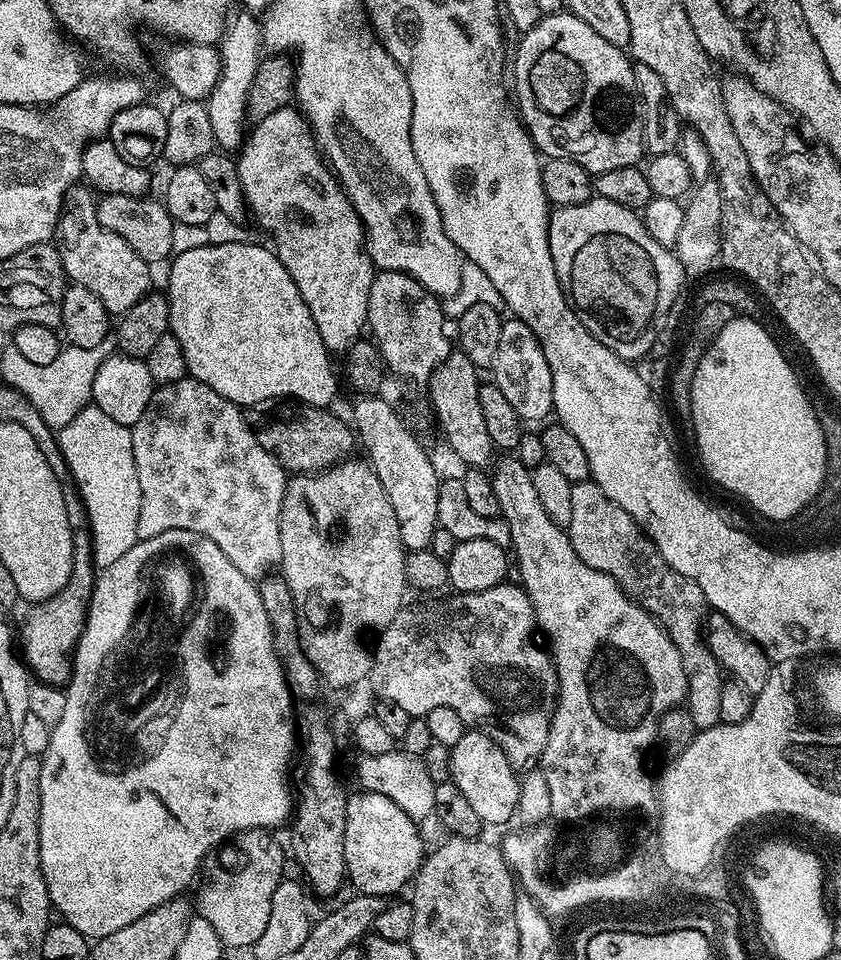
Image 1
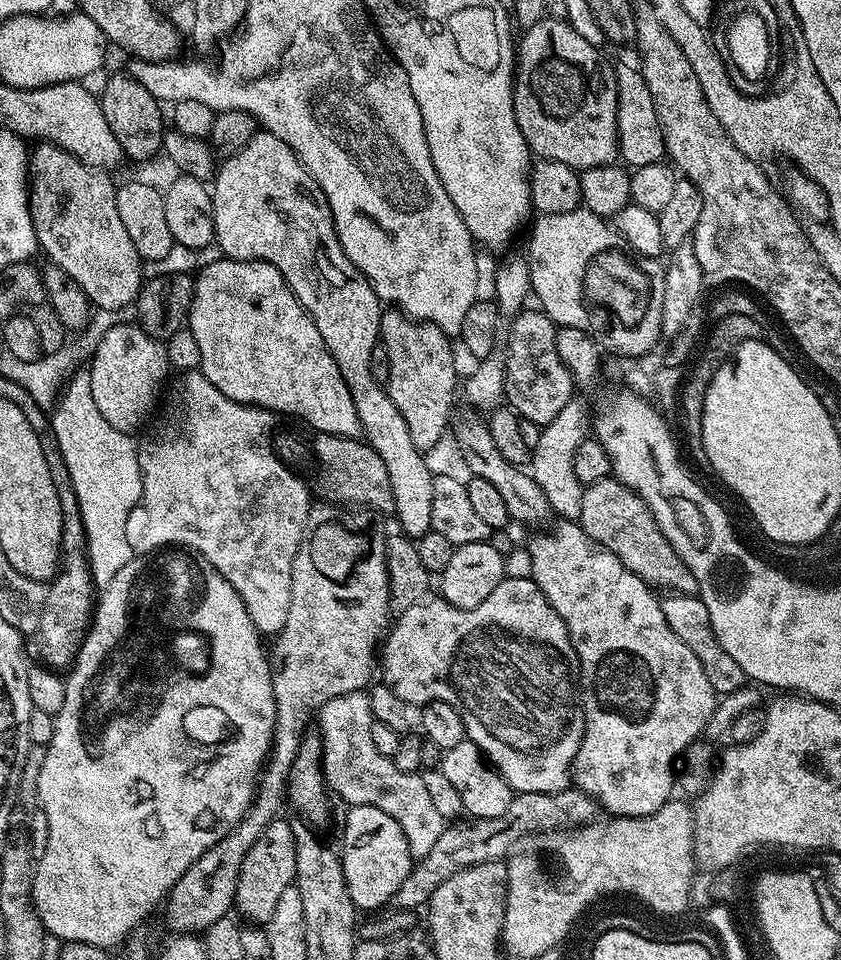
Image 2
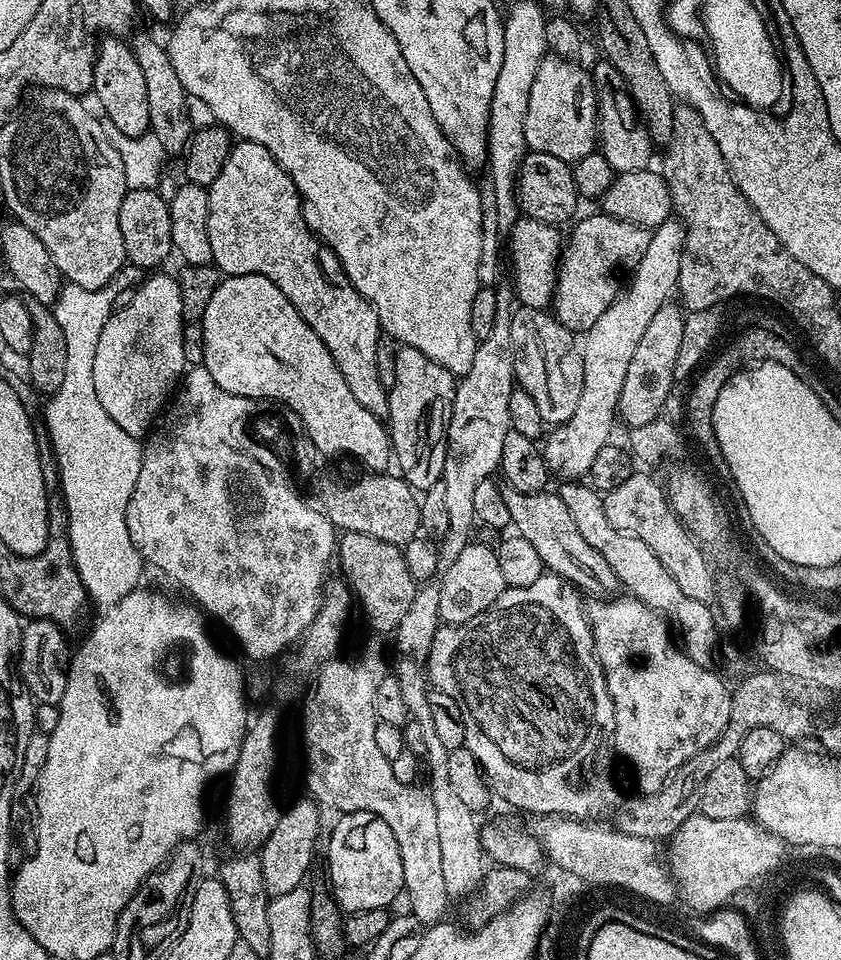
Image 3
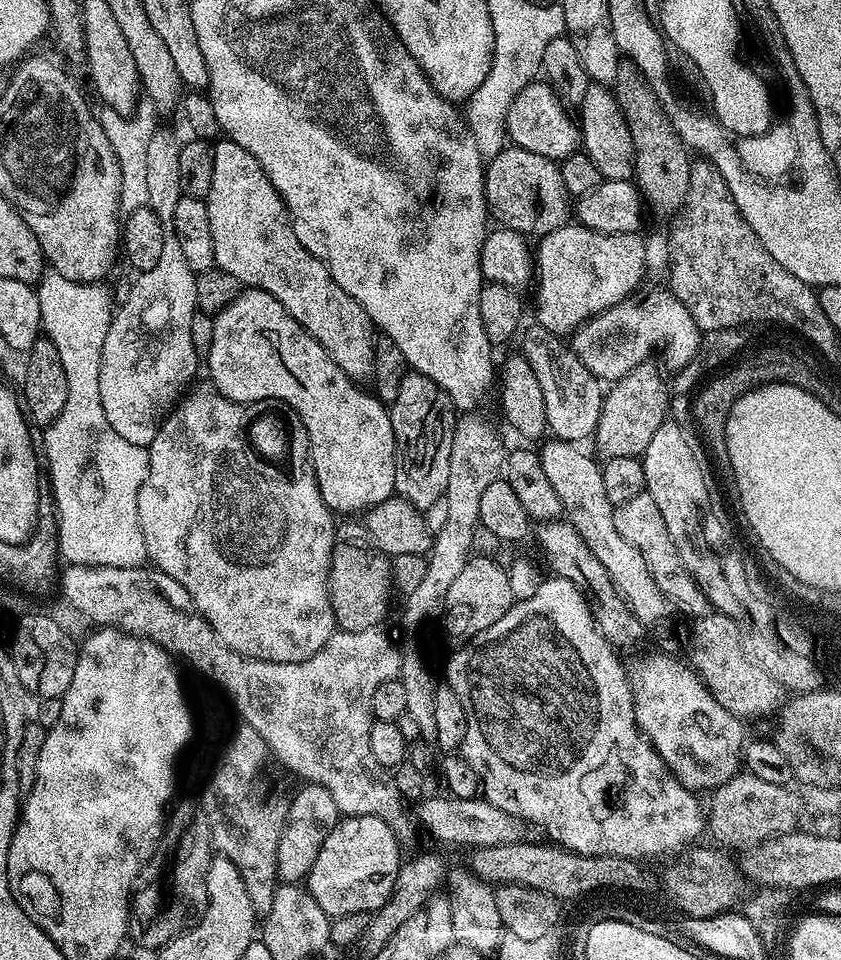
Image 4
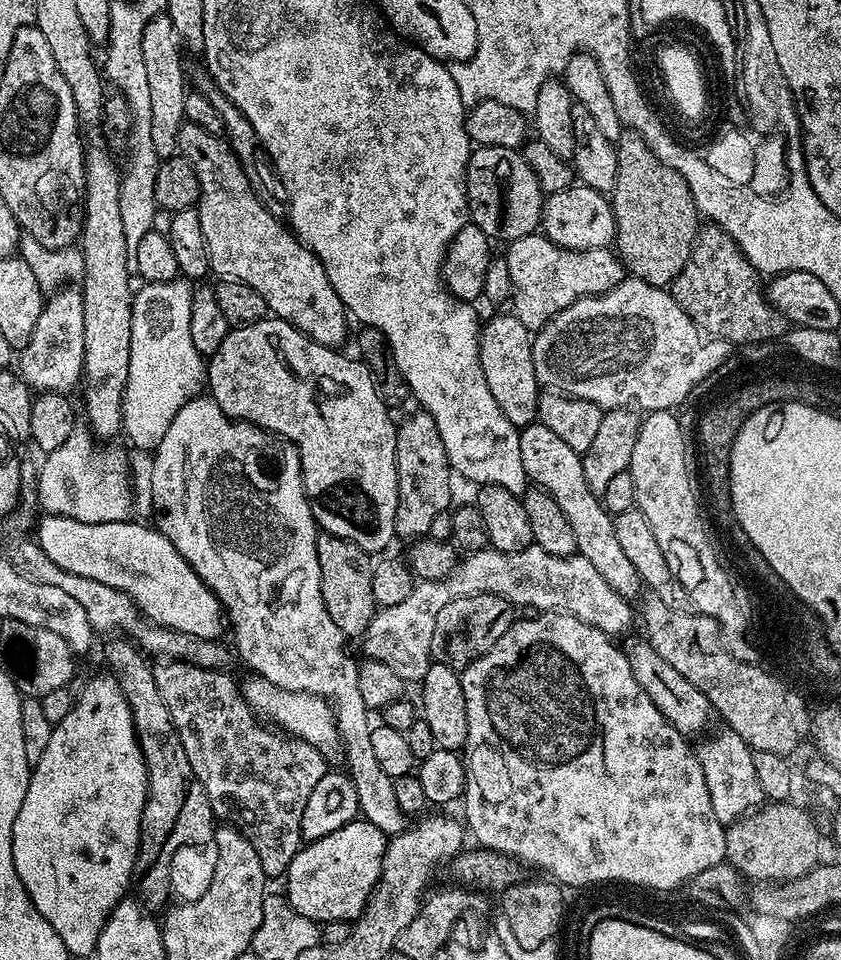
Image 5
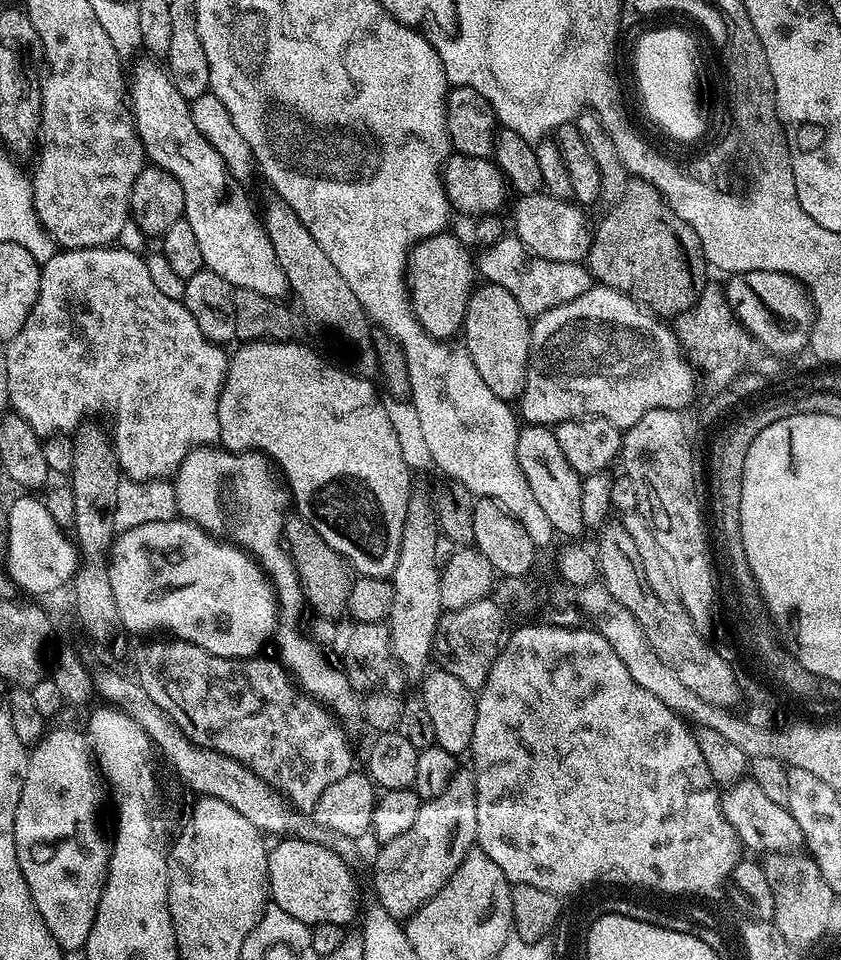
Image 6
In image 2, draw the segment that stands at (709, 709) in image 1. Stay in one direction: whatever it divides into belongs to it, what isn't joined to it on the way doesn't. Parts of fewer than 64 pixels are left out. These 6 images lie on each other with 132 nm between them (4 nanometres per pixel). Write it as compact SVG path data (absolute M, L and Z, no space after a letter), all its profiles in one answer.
M610 475L584 488L578 523L593 544L603 548L605 552L613 552L629 572L643 577L650 586L657 589L668 588L664 590L685 596L697 595L694 574L690 574L674 546L670 546L670 542L662 534L658 522L654 522L654 514L648 503L615 476Z

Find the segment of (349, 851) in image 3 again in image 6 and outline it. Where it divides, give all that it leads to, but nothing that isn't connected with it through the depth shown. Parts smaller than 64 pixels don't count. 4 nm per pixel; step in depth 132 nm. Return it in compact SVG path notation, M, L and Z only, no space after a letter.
M284 838L279 842L276 842L276 845L273 843L268 853L268 890L270 893L271 903L282 906L282 910L286 910L286 914L298 918L298 922L302 922L309 926L321 924L322 922L334 922L335 924L343 924L345 926L351 925L351 920L354 919L355 916L357 919L358 916L358 908L356 912L356 880L352 877L352 872L348 869L348 864L344 860L347 859L345 859L341 853L335 852L321 844L315 844L314 842L306 842L305 840L297 840L295 838Z

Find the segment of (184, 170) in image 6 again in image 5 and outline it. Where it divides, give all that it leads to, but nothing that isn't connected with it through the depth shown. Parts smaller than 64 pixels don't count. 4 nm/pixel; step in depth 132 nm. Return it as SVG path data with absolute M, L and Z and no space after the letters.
M185 122L178 134L177 149L192 163L194 174L198 174L200 183L198 211L202 218L202 234L206 237L211 271L217 272L217 277L241 280L246 286L254 286L254 290L262 294L273 317L290 322L314 342L324 344L328 348L339 349L340 343L348 336L350 313L345 308L342 298L338 298L334 286L330 286L330 278L326 278L324 263L306 245L300 243L291 227L281 217L266 210L263 199L258 195L257 189L250 186L239 158L233 154L232 147L228 145L223 135L215 136L202 130L202 126Z

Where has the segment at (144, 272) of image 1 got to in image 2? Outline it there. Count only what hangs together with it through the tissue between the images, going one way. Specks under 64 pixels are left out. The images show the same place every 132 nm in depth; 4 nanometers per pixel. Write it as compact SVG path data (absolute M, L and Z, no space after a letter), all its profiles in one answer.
M44 142L41 145L37 152L31 153L28 162L28 209L34 222L37 245L48 255L51 263L66 270L66 274L70 274L70 278L82 286L95 307L114 310L131 305L142 287L142 261L138 250L134 250L134 242L130 242L130 234L126 234L126 226L122 226L122 218L118 218L117 181L112 181L105 169L82 162L57 144Z

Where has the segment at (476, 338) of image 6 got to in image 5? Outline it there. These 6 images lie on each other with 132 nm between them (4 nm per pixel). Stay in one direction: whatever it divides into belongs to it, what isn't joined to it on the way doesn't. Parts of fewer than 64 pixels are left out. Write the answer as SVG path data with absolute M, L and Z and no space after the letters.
M515 314L507 315L492 316L483 321L480 329L480 361L487 385L499 409L512 425L521 428L535 423L539 417L540 387L534 374L533 333L528 332L522 322L518 322Z

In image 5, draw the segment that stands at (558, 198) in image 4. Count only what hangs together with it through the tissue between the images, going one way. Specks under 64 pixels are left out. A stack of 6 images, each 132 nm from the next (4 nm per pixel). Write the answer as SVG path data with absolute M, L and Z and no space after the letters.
M506 146L473 147L466 166L466 198L471 223L478 225L493 241L511 242L533 235L541 227L544 218L546 194L534 178L534 170L526 162L523 151Z

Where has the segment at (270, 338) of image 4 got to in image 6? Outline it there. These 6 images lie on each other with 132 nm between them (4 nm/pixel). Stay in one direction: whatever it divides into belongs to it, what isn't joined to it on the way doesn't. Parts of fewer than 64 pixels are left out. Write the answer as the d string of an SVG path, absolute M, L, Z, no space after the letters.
M295 339L249 340L241 343L236 353L234 351L231 353L228 373L224 376L224 389L221 390L218 398L219 443L230 452L264 453L282 473L291 503L298 515L306 518L306 522L310 522L310 526L314 526L314 530L318 530L318 534L322 534L322 538L326 538L326 542L330 542L330 546L334 546L334 550L338 550L338 554L342 554L359 575L391 577L394 566L398 562L398 546L402 542L406 506L414 487L412 476L408 473L408 464L404 461L404 448L400 445L400 436L392 425L392 416L388 413L387 406L380 401L381 393L375 383L372 385L370 381L363 380L363 378L368 379L363 375L355 376L344 368L335 368L330 361L323 360L314 349L296 343Z

